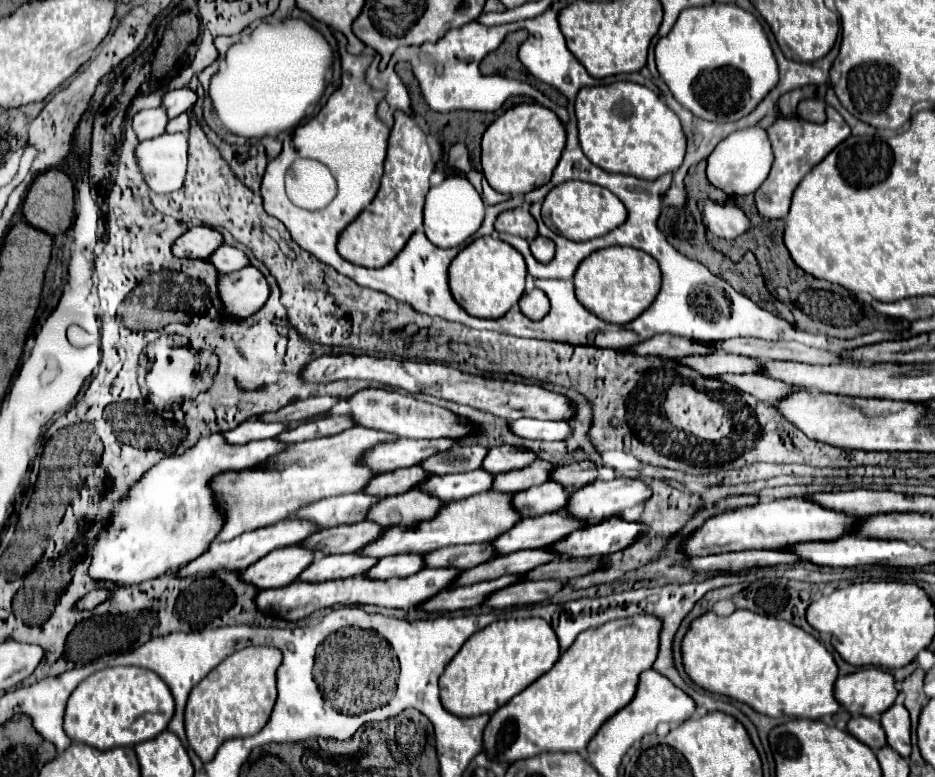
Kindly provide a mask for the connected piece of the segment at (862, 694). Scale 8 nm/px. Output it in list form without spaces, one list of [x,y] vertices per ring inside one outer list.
[[[868,667],[852,675],[838,677],[836,699],[852,715],[878,717],[898,699],[894,677],[888,671]]]

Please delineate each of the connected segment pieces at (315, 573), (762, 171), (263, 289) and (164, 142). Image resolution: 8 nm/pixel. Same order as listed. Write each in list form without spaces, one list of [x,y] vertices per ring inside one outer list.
[[[322,555],[300,575],[300,581],[322,583],[322,581],[334,581],[334,579],[364,577],[366,571],[370,571],[376,563],[378,559],[368,555],[360,555],[360,557]]]
[[[748,127],[730,133],[726,139],[722,139],[712,155],[708,157],[708,181],[728,193],[734,195],[748,195],[754,193],[764,179],[768,179],[768,171],[772,169],[772,145],[768,139],[766,129],[762,127]]]
[[[256,267],[220,275],[218,289],[224,301],[224,315],[232,319],[246,319],[254,315],[270,295],[268,281]]]
[[[164,133],[150,141],[142,141],[136,147],[136,157],[150,191],[176,191],[186,177],[188,137],[184,133]]]

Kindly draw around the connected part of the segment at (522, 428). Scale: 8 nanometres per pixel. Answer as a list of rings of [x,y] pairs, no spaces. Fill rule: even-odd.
[[[518,419],[510,423],[510,431],[524,439],[542,439],[542,441],[566,441],[572,437],[572,425],[564,421]]]

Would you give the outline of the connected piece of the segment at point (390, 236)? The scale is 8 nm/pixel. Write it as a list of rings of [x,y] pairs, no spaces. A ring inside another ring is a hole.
[[[396,111],[394,119],[396,123],[388,141],[388,157],[380,191],[374,203],[344,229],[338,241],[338,253],[350,263],[362,267],[384,267],[396,259],[412,233],[424,227],[424,199],[428,195],[426,191],[430,189],[430,175],[434,173],[436,163],[428,149],[426,133],[416,125],[414,117],[404,111]]]

